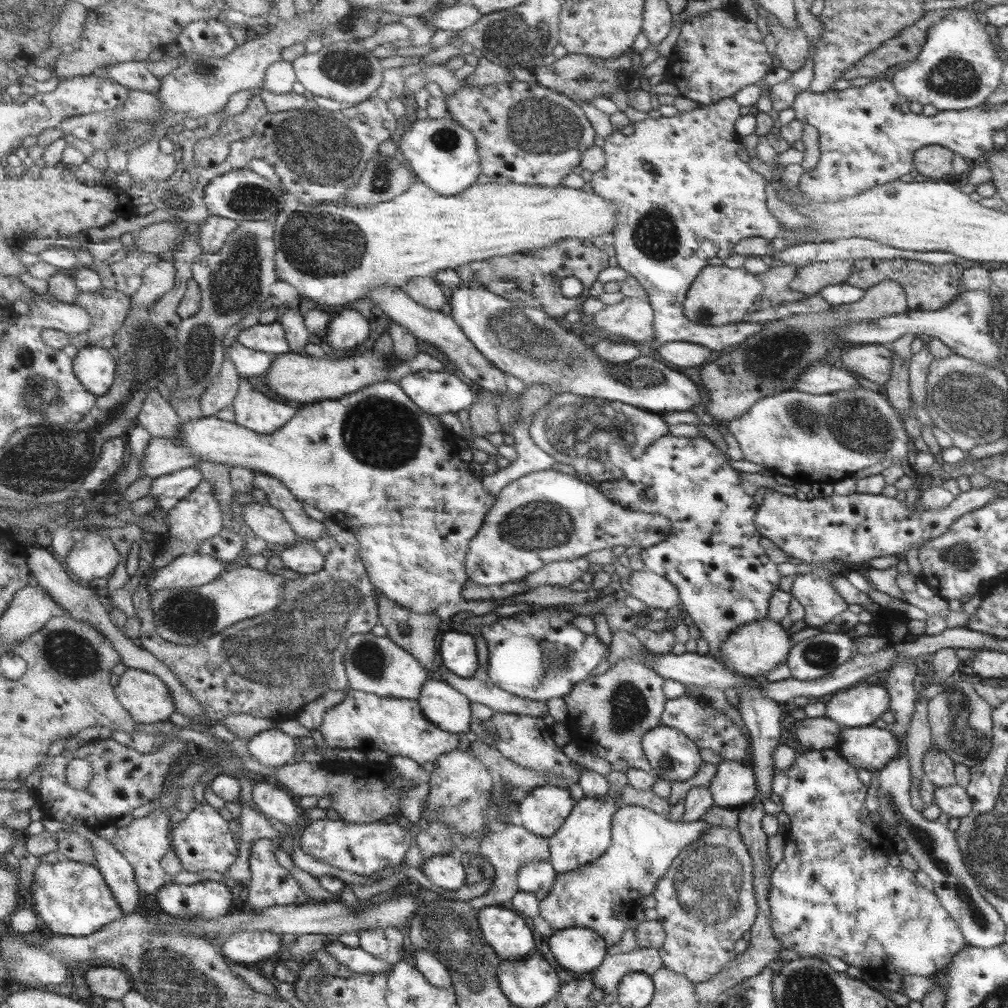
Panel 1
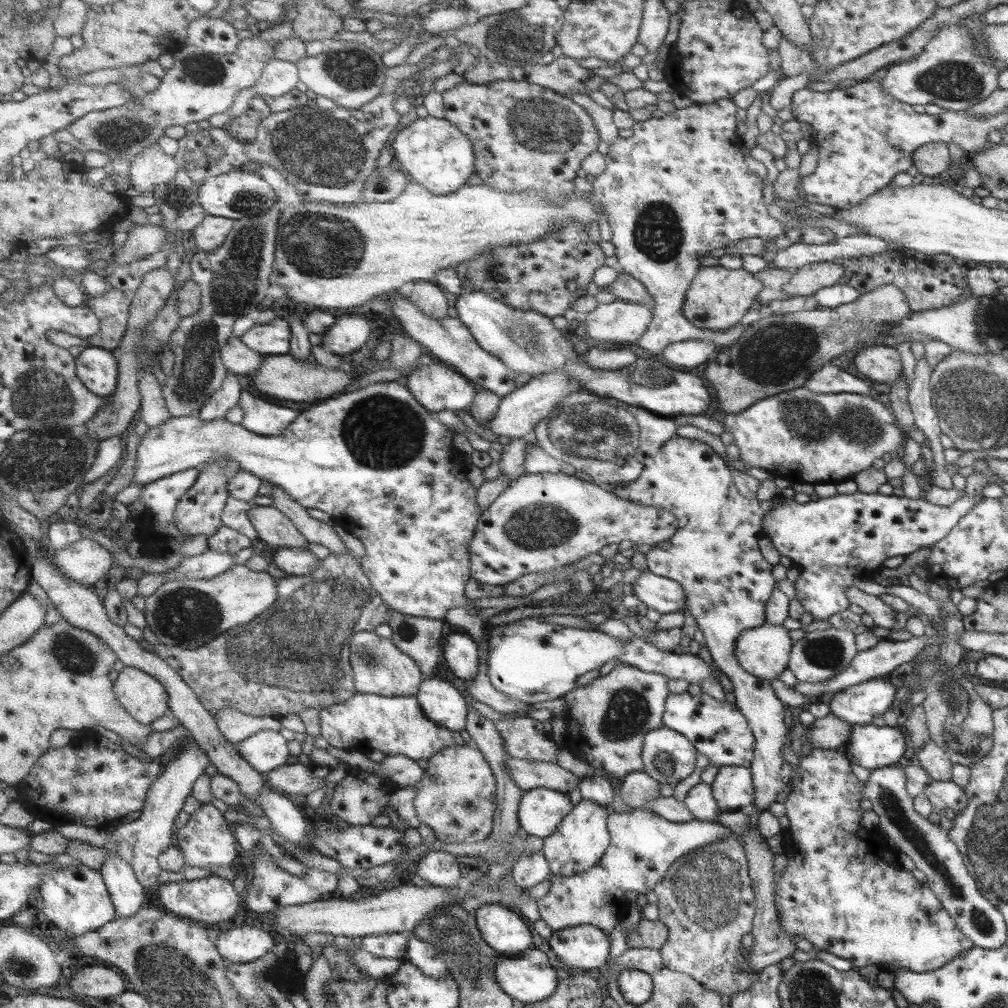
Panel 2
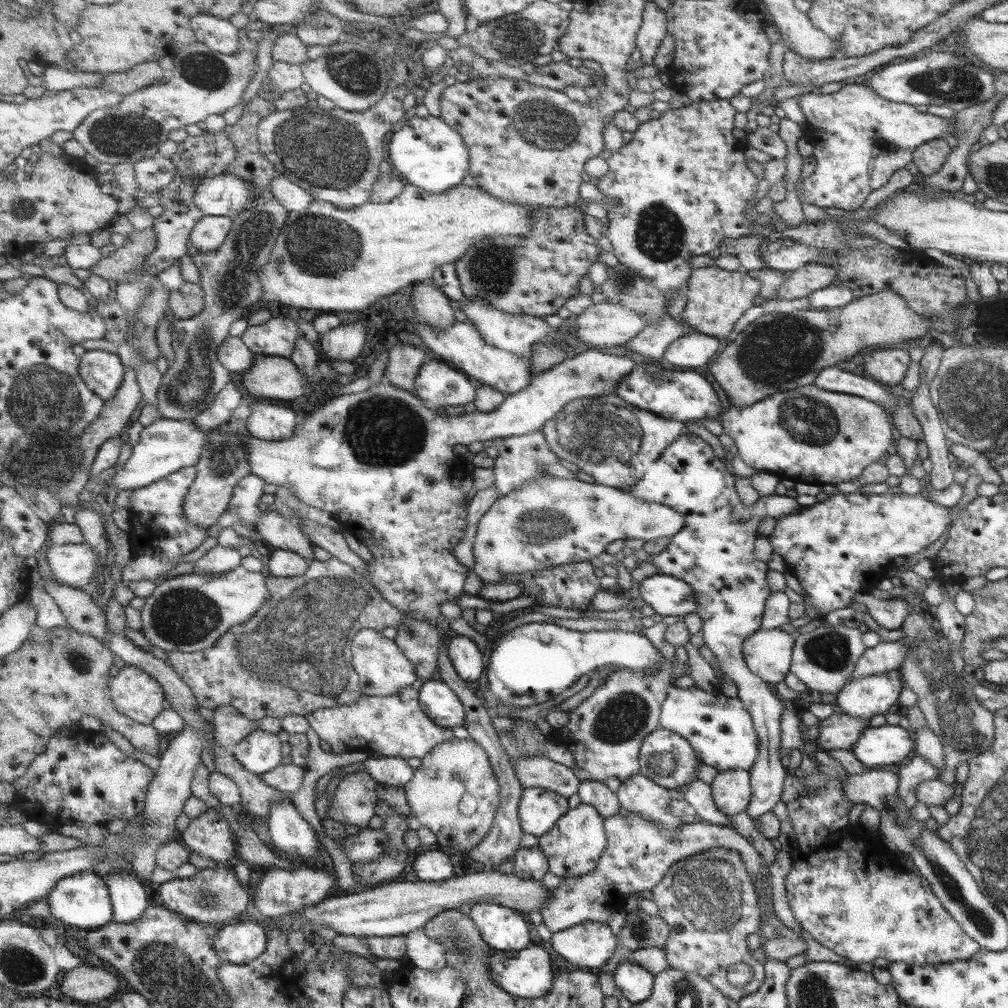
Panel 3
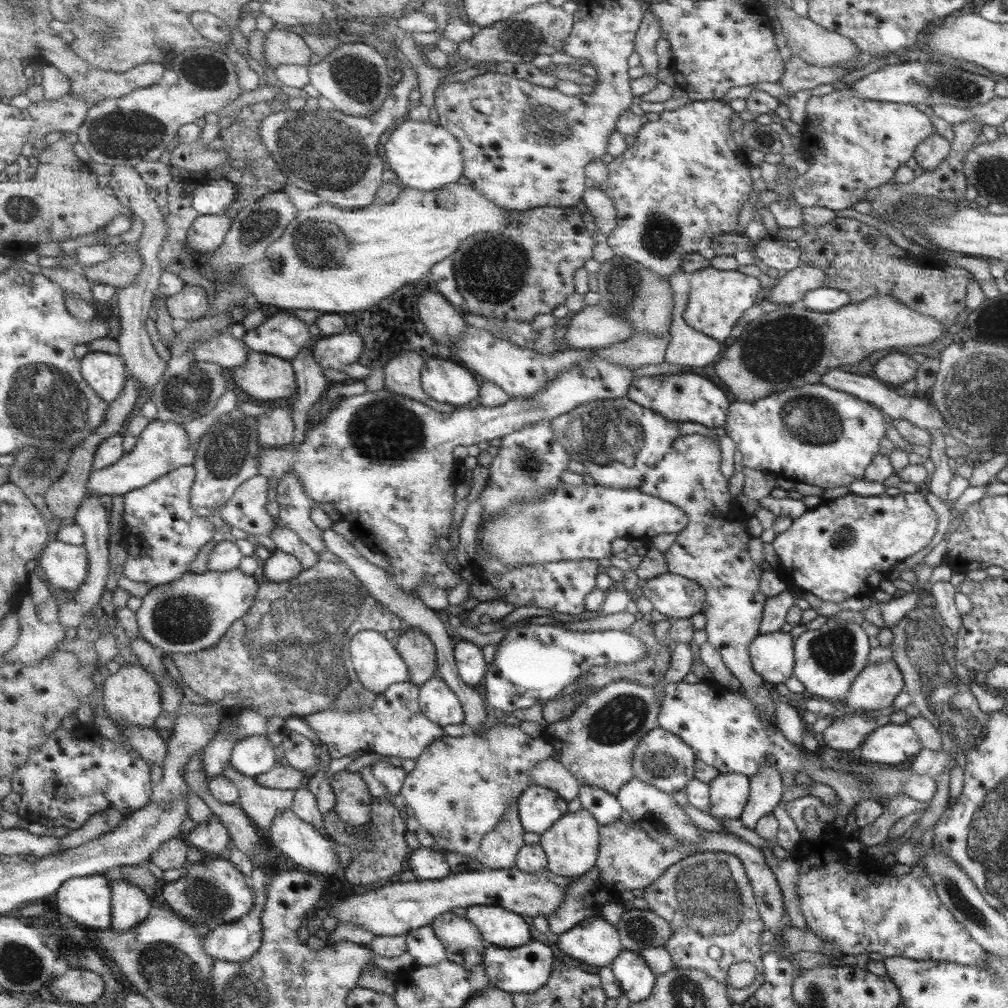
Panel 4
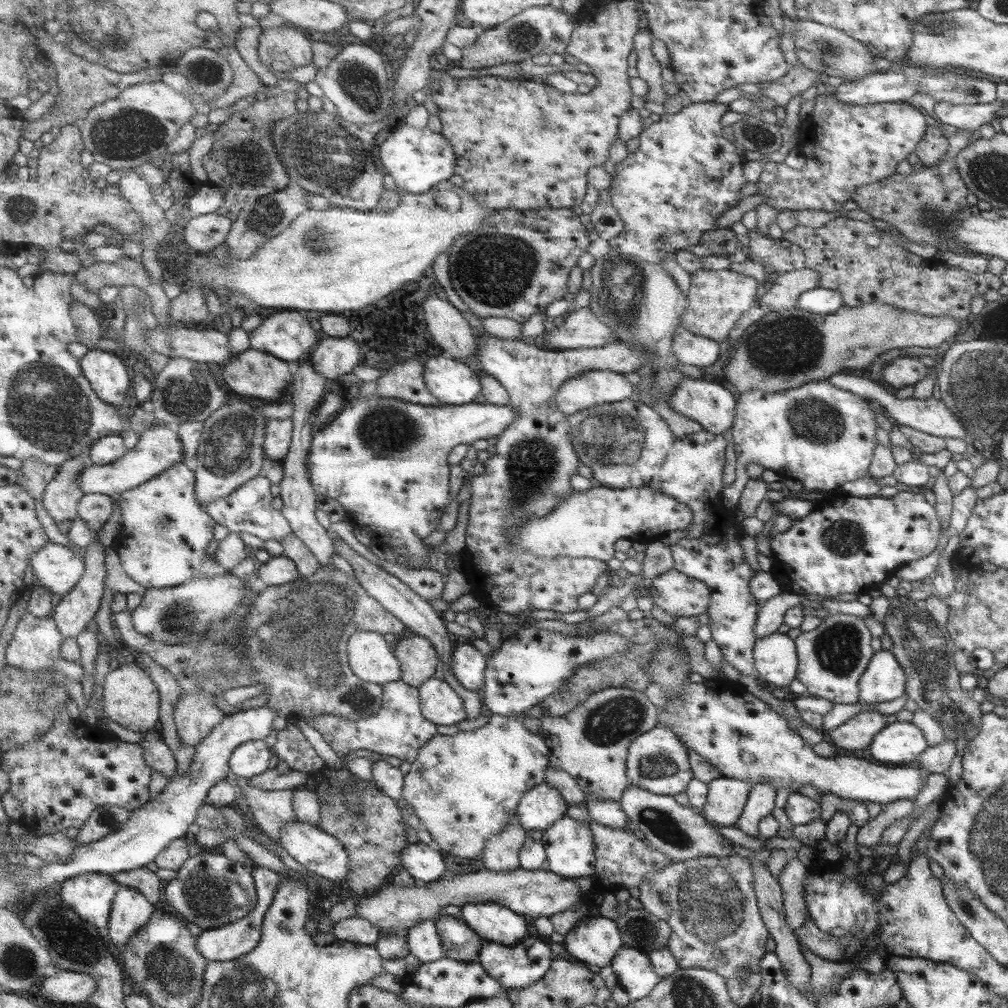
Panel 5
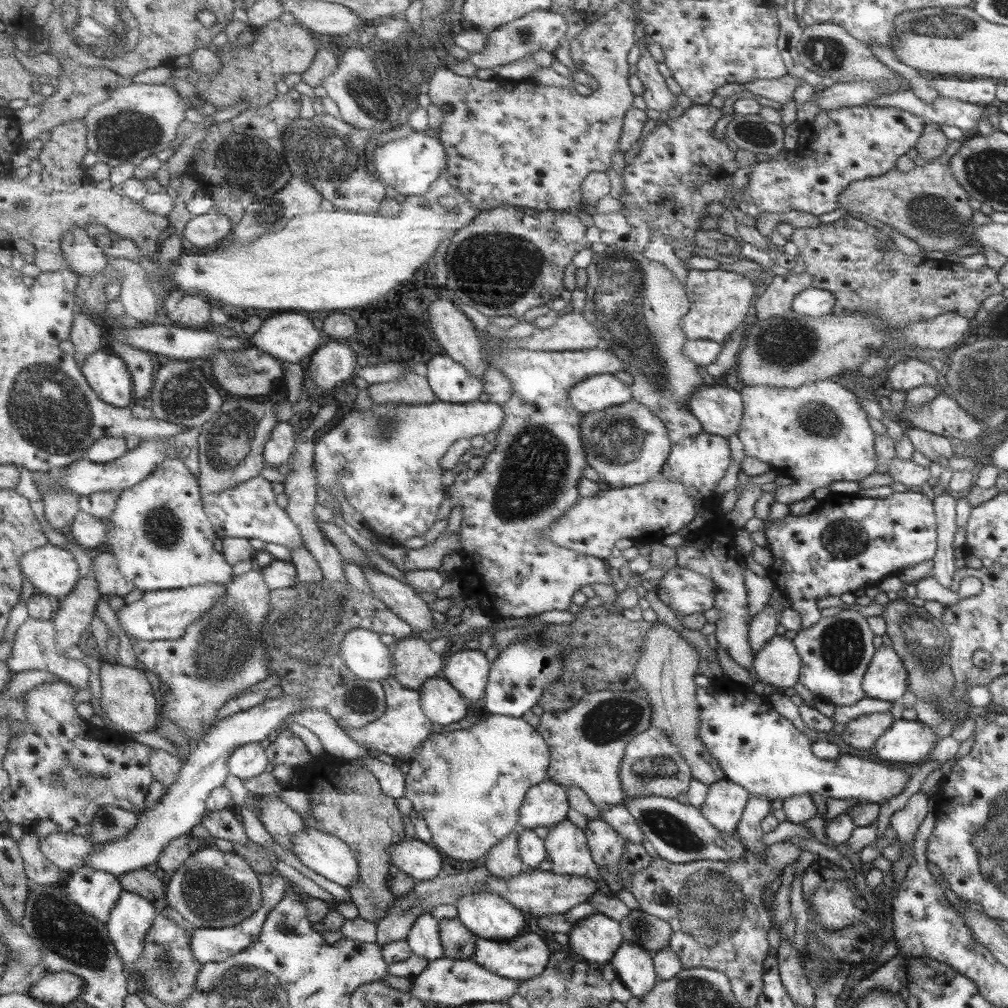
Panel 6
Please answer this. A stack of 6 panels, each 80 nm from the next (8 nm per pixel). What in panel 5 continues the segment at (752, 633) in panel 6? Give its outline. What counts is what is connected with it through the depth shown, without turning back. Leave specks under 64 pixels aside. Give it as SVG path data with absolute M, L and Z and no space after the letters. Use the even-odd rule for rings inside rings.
M784 590L782 593L765 600L761 604L759 620L754 629L757 640L761 641L762 638L768 638L768 636L778 633L778 628L784 622L786 611L800 605L804 599L802 595Z

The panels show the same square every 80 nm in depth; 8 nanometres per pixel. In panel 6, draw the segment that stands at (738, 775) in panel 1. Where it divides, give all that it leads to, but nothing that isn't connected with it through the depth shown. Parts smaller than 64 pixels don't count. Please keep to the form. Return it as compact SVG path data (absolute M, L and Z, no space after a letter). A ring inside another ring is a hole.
M728 779L709 784L709 791L705 803L701 806L701 813L706 820L722 832L729 835L737 831L745 806L752 795L746 787Z

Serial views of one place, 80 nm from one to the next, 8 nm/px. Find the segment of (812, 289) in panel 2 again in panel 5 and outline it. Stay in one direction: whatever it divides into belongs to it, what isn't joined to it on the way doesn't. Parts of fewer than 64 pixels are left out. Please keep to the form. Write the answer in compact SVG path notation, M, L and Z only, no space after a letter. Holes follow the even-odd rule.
M806 266L777 274L772 279L772 287L759 299L760 307L769 312L796 307L802 293L820 285L821 274Z

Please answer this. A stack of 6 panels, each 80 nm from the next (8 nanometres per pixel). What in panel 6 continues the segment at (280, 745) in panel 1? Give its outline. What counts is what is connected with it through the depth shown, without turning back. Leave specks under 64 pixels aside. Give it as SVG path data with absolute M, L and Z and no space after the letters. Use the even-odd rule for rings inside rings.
M252 743L242 746L231 758L231 774L244 782L256 778L268 770L271 763L268 746L263 743Z

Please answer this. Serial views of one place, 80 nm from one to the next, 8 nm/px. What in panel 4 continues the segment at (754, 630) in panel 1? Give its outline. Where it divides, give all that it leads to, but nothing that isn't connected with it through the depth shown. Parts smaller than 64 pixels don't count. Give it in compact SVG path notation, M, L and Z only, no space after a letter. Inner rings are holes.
M777 631L760 636L749 646L753 669L766 682L780 684L793 676L796 642L790 633Z

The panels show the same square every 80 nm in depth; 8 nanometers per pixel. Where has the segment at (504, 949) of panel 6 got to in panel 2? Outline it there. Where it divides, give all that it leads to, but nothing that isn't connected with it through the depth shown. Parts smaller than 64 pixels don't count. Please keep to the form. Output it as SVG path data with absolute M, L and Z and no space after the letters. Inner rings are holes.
M536 948L513 956L504 954L497 974L502 988L525 1004L548 1000L561 986L558 970L550 964L548 954Z

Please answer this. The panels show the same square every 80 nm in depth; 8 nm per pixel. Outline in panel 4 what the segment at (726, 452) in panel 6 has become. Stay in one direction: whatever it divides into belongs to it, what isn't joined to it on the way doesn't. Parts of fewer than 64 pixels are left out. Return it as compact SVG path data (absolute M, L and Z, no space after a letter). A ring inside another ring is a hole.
M702 435L680 436L665 457L656 464L646 476L639 490L648 495L664 499L666 502L680 507L689 517L689 524L677 534L675 542L665 551L665 559L668 572L680 574L683 577L693 579L705 589L706 602L702 614L706 616L705 630L708 641L723 658L728 670L740 681L741 691L746 698L752 699L760 707L761 718L765 722L773 722L776 718L776 703L770 695L770 690L764 685L765 679L753 669L749 646L760 636L760 626L764 617L766 594L760 590L762 571L761 563L752 561L747 551L750 534L748 534L748 520L744 512L740 512L738 506L732 502L729 480L720 472L721 448L720 439L716 436Z

